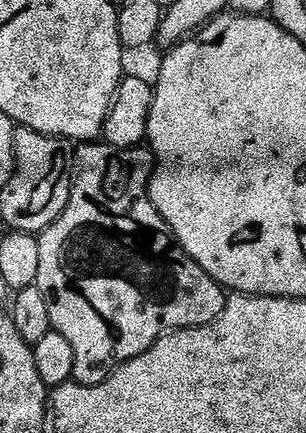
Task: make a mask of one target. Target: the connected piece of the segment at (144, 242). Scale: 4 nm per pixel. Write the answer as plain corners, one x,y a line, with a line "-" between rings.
80,144
74,150
74,169
72,171
72,187
66,208
54,220
52,226
47,226
39,235
40,247
38,248
39,263
38,276
35,286
42,296
46,296
46,309
50,312
50,324
74,348
74,372
72,377
80,386
93,386
102,384
111,376
112,371
123,362
134,360
134,356
142,356
146,348
150,348
164,334
171,334
173,330
189,330
195,326
210,324
222,312
226,301
226,291
218,285
194,259
192,259
172,234
166,220
154,208
148,199
148,179
154,166
154,158
147,149
133,148
118,150
115,146
107,144

